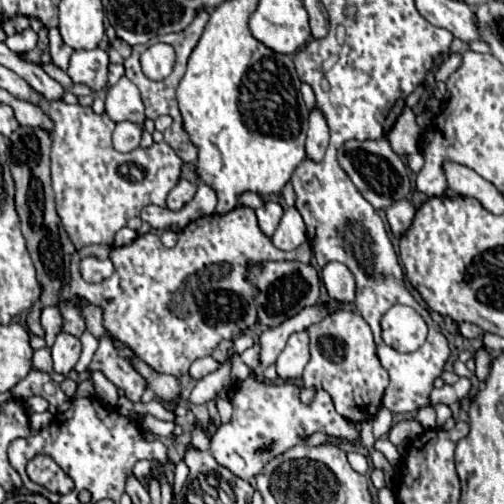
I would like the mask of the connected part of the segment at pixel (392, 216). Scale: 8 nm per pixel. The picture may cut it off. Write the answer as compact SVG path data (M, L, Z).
M403 199L403 201L395 201L395 205L387 207L387 221L393 229L393 233L401 235L409 223L413 221L413 215L415 215L415 207L409 199Z

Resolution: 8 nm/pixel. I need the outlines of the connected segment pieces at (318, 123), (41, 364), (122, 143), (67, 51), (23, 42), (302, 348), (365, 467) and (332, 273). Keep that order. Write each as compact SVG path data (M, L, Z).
M315 105L309 115L309 131L307 131L307 157L313 161L321 161L329 143L329 129L321 109Z
M43 347L43 349L39 349L39 351L33 353L33 369L39 369L39 371L43 371L43 373L53 373L49 347Z
M133 121L117 123L117 127L113 131L113 147L121 153L129 153L139 147L141 133L143 133L143 125L137 125Z
M57 27L49 29L49 49L51 49L51 61L53 61L59 69L67 71L67 65L69 65L69 59L71 59L73 49L67 47L67 45L61 41L61 35L59 35Z
M25 29L23 33L17 33L17 35L13 35L13 37L7 37L5 45L7 45L11 51L23 55L23 53L31 51L33 45L37 45L37 33L35 33L33 29Z
M307 331L293 333L287 341L287 347L277 357L277 373L285 381L295 381L301 377L305 365L309 361L309 337Z
M349 452L347 453L347 460L349 464L356 472L360 474L367 474L370 470L367 457L358 453L358 452Z
M329 263L323 267L323 283L327 293L337 303L353 303L355 301L355 279L349 269L341 263Z

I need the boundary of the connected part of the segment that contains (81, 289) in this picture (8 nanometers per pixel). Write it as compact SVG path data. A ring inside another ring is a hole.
M235 207L233 211L225 215L207 215L199 217L197 221L189 223L181 233L179 241L173 249L167 249L157 233L147 233L139 235L133 243L123 245L123 247L107 247L107 245L87 245L79 251L75 251L71 259L71 279L67 285L61 287L59 291L59 311L63 317L61 331L69 333L73 337L79 337L85 331L85 321L83 321L83 307L77 303L77 299L83 299L95 307L103 309L103 327L105 333L99 339L99 349L95 351L95 357L89 365L89 373L101 371L117 389L125 391L125 397L133 403L141 401L141 395L147 387L145 377L133 367L131 359L121 357L115 341L123 343L129 347L143 363L147 363L151 369L157 373L169 373L173 377L183 377L189 371L189 365L205 355L211 355L211 351L217 347L219 341L223 339L235 339L239 337L245 329L257 323L257 307L255 307L255 289L247 281L247 265L255 261L311 261L311 247L309 243L299 245L293 251L281 251L273 245L273 241L259 229L255 211L249 207ZM85 255L99 255L107 257L115 265L115 273L101 281L101 283L85 283L83 277L79 275L79 261Z

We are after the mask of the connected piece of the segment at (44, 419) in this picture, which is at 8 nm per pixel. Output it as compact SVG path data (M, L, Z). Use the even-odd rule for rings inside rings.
M50 411L33 413L29 416L29 424L32 429L39 431L43 427L50 425L53 419L54 415Z

